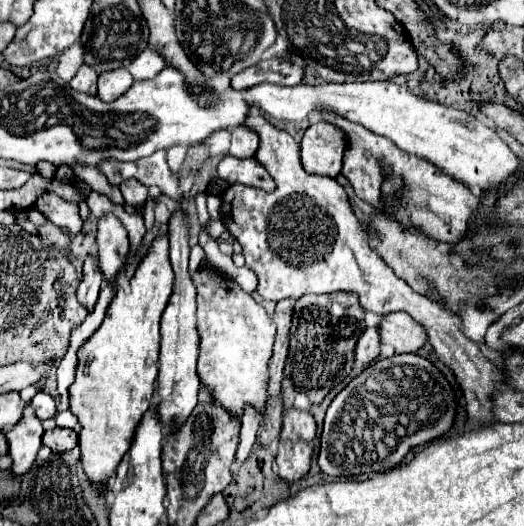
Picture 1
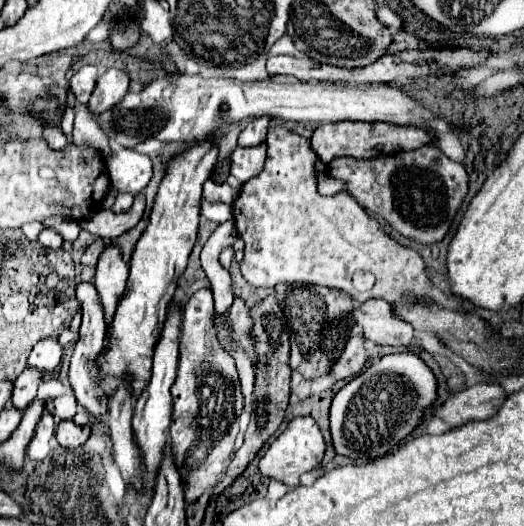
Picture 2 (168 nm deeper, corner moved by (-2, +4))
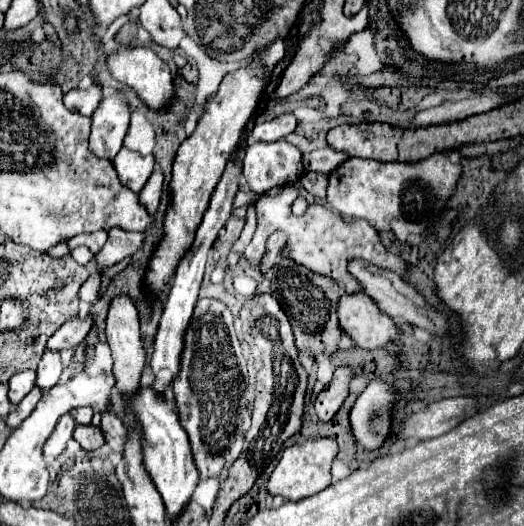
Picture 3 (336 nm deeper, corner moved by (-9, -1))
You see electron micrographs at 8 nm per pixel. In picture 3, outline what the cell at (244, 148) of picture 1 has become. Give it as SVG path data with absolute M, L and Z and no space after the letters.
M284 113L272 121L266 123L258 123L252 129L252 141L264 141L264 143L272 143L278 141L282 137L286 137L288 133L292 133L296 129L296 119L292 113Z

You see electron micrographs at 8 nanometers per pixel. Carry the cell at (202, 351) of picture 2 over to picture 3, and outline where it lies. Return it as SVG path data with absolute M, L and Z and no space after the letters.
M198 299L186 333L182 369L172 389L180 425L188 433L200 479L216 477L226 465L226 449L236 435L242 405L248 405L246 375L246 359L234 333L234 317L230 309L216 299Z

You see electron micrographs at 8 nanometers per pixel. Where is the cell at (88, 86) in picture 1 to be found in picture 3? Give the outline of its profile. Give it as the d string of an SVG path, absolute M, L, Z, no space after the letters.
M92 83L88 89L72 89L64 95L64 105L82 115L92 115L102 99L102 87Z

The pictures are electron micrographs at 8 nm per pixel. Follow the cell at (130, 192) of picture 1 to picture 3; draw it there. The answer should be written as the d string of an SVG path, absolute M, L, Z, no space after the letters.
M122 147L114 159L114 167L118 171L122 185L126 185L128 189L132 189L138 195L154 171L154 155L144 157L136 151Z

